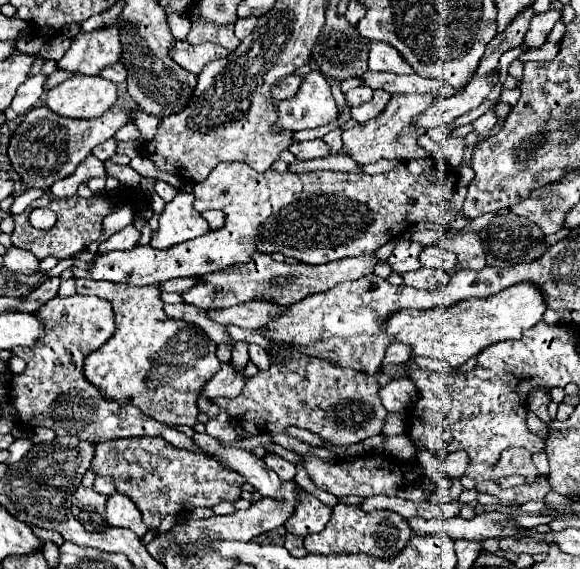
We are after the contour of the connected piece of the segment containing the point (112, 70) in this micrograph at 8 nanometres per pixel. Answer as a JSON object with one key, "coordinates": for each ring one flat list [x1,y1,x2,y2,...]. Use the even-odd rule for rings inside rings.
{"coordinates":[[117,62,117,64,107,66,105,70,101,70,101,78,119,84,119,82,125,82,127,80,127,70,125,70,125,66,121,62]]}

